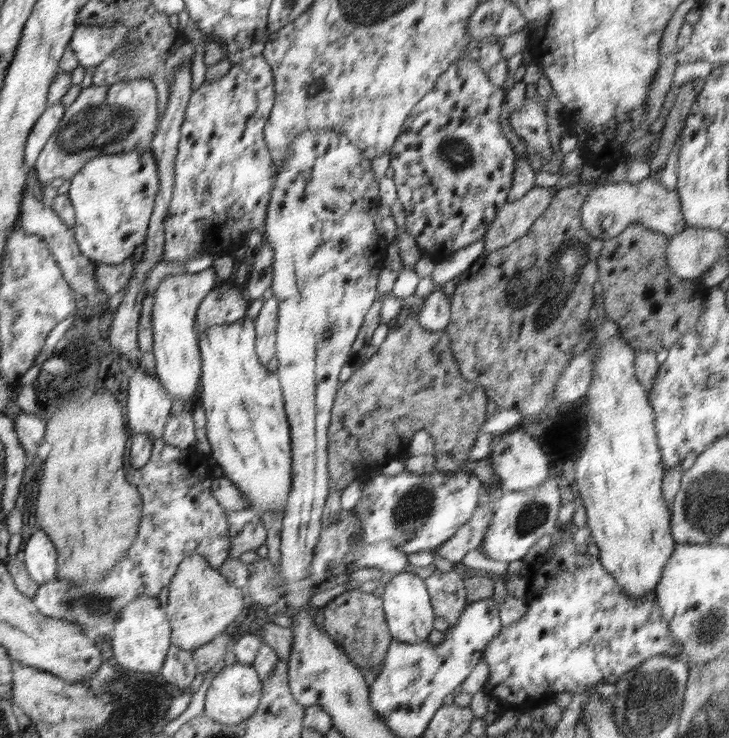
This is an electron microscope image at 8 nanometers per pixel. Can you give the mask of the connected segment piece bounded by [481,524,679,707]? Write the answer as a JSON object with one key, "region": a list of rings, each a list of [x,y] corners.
{"region":[[[571,524],[557,525],[555,533],[562,536],[562,541],[558,545],[551,543],[545,554],[537,558],[540,566],[534,572],[534,600],[527,603],[526,612],[518,621],[504,626],[486,645],[481,659],[490,670],[485,685],[496,687],[499,699],[512,707],[524,702],[536,702],[550,692],[582,694],[594,684],[615,684],[634,666],[640,666],[653,656],[679,656],[679,649],[672,647],[673,641],[660,606],[657,606],[655,594],[630,600],[615,578],[606,572],[598,557],[576,553],[573,541],[576,531]]]}

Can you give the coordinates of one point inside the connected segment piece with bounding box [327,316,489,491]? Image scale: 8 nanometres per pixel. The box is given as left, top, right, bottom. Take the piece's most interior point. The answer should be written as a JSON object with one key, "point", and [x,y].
{"point":[412,383]}

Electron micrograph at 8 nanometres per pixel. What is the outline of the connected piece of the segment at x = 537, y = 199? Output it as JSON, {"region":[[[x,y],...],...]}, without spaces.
{"region":[[[560,185],[554,187],[534,187],[514,202],[506,202],[494,216],[492,224],[488,226],[482,243],[484,256],[514,242],[534,224],[537,218],[548,208],[554,194]]]}

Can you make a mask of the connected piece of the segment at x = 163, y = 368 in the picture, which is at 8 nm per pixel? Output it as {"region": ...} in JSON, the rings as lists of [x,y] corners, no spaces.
{"region":[[[212,268],[198,273],[183,273],[167,275],[150,292],[154,298],[152,305],[153,353],[156,358],[156,376],[162,387],[170,394],[173,400],[184,400],[184,409],[191,411],[191,406],[198,400],[201,379],[201,355],[198,346],[195,318],[200,301],[216,286],[216,272]]]}

